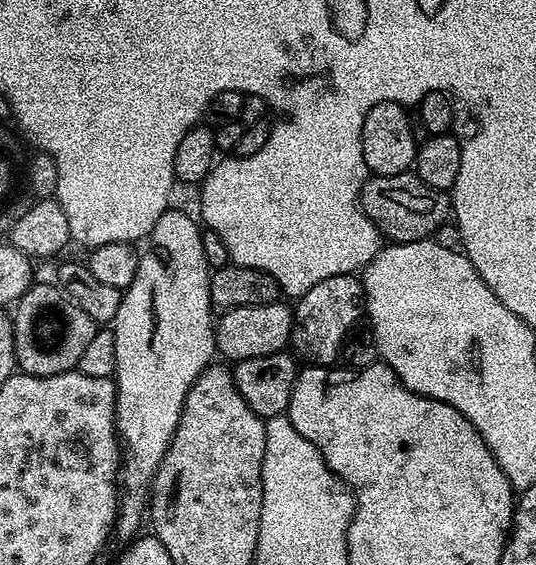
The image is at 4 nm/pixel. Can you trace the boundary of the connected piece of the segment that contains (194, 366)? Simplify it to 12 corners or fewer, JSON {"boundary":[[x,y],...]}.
{"boundary":[[167,209],[112,323],[116,534],[211,365],[203,227]]}

